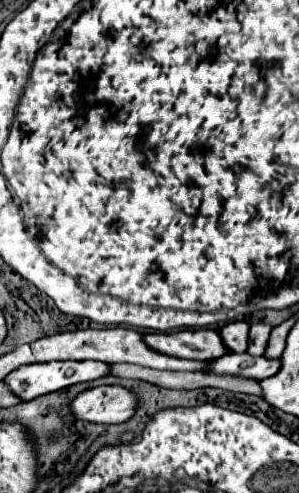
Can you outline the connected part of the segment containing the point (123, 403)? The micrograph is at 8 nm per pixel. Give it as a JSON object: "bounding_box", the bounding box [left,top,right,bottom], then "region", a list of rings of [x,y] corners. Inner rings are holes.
{"bounding_box":[70,385,136,423],"region":[[[100,385],[78,393],[70,411],[76,419],[90,423],[122,423],[134,415],[136,397],[120,385]]]}

